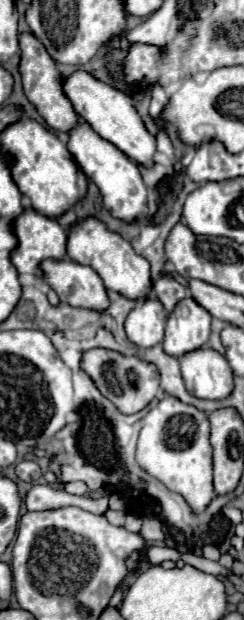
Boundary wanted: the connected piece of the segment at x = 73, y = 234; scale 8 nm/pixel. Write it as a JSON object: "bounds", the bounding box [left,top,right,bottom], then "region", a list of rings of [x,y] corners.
{"bounds":[68,218,154,300],"region":[[[86,218],[78,220],[70,230],[68,230],[68,258],[94,268],[100,278],[104,280],[106,288],[112,292],[122,294],[124,298],[130,300],[148,300],[154,296],[154,284],[150,280],[150,264],[146,258],[134,252],[132,244],[126,242],[122,236],[110,232],[100,220],[96,218]]]}

